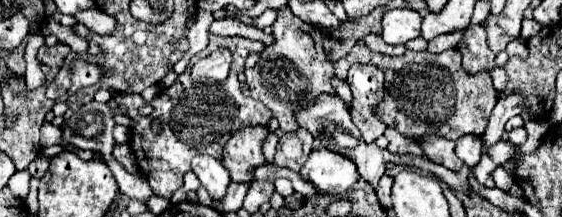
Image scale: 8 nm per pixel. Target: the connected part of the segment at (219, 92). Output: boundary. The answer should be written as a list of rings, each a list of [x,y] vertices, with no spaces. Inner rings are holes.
[[[212,35],[208,47],[202,51],[200,57],[210,55],[218,47],[228,47],[233,54],[228,79],[226,79],[226,83],[222,81],[218,85],[218,89],[187,91],[194,84],[190,74],[185,72],[177,78],[181,83],[177,91],[162,91],[152,101],[154,111],[152,111],[150,117],[140,117],[138,115],[138,107],[140,107],[140,97],[138,95],[126,95],[126,93],[114,95],[114,99],[118,101],[120,111],[124,115],[130,113],[130,117],[134,119],[130,147],[132,147],[132,151],[136,155],[136,163],[138,163],[140,173],[146,175],[150,187],[154,189],[154,193],[158,197],[170,199],[172,193],[184,185],[182,179],[184,179],[184,173],[190,171],[192,157],[196,157],[200,153],[208,153],[208,155],[216,157],[218,161],[222,161],[222,149],[224,149],[226,141],[230,139],[230,135],[236,129],[240,129],[244,125],[266,125],[268,119],[272,117],[272,113],[266,109],[266,105],[260,107],[258,101],[242,95],[240,81],[238,81],[238,74],[245,69],[245,60],[248,53],[252,51],[260,54],[262,49],[265,48],[264,44],[261,41],[244,39],[244,37],[220,37],[220,35]],[[156,117],[162,119],[162,133],[160,135],[156,135],[150,129],[150,123]]]

